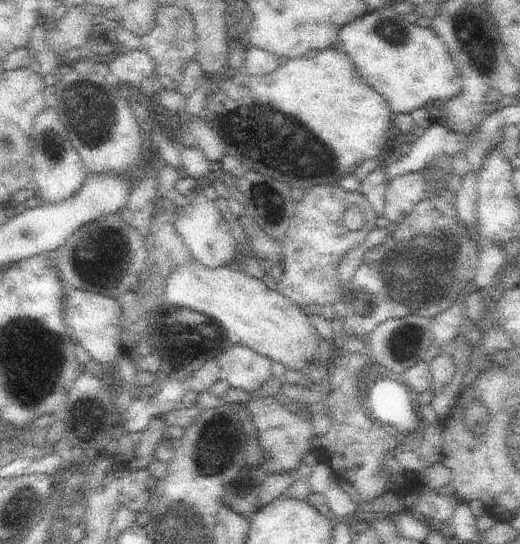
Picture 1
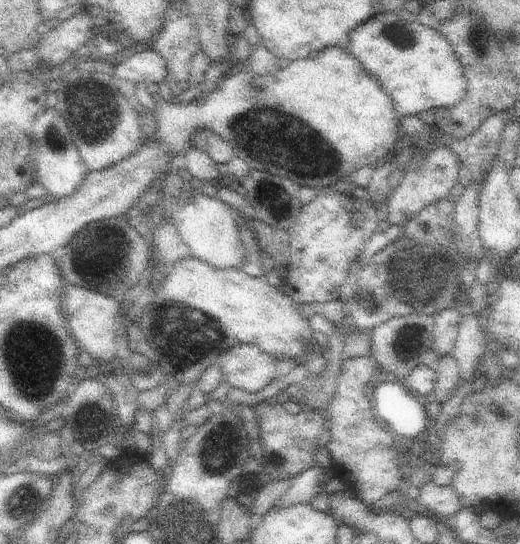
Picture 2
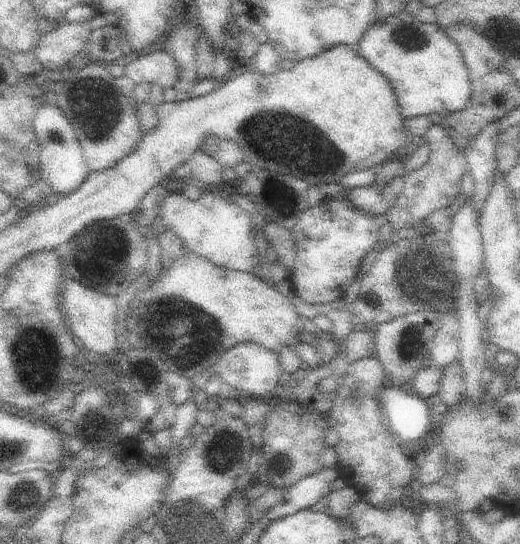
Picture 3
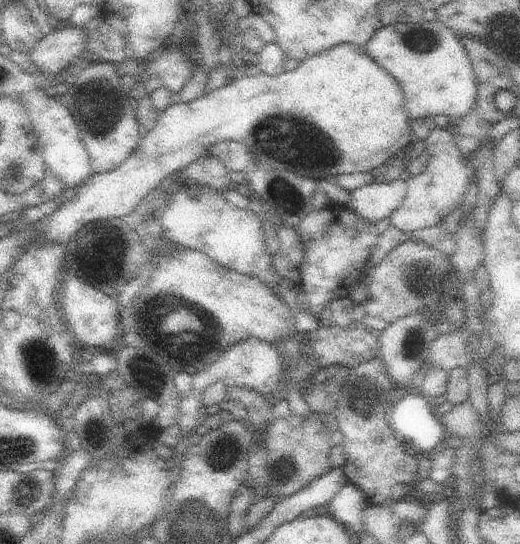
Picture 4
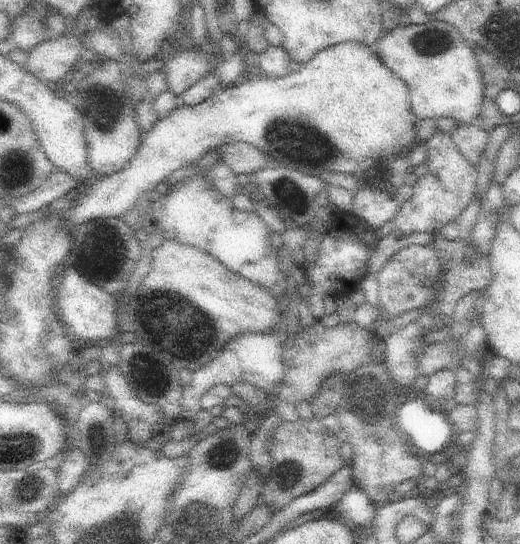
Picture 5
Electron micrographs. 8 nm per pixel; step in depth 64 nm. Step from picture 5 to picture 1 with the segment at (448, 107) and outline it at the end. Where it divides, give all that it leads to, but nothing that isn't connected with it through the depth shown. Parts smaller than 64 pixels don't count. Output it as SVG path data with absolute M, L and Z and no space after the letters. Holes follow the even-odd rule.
M383 6L381 10L369 12L367 16L361 16L359 20L353 20L351 24L343 26L339 30L339 38L343 50L349 54L363 80L367 80L367 84L371 84L389 102L393 116L411 114L413 110L425 108L433 102L445 104L447 100L455 100L463 92L463 80L459 68L455 60L449 56L449 48L441 40L441 36L431 28L421 28L417 24L403 20L403 16L397 14L391 6Z

